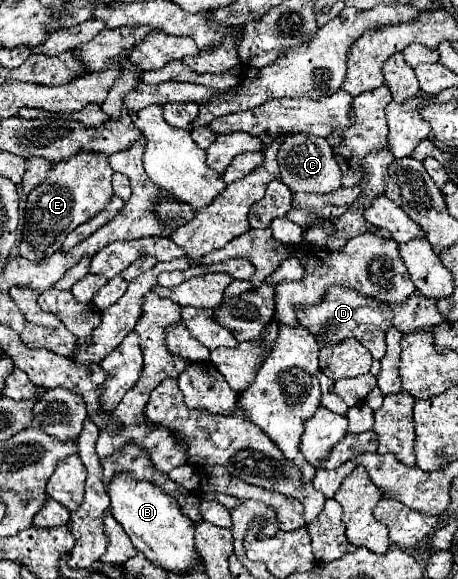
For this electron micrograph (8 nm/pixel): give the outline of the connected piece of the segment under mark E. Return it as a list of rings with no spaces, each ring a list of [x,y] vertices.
[[[81,152],[69,158],[67,162],[53,164],[49,178],[41,186],[37,186],[27,198],[19,254],[27,260],[41,260],[57,252],[71,230],[75,230],[79,224],[87,222],[101,210],[105,210],[113,196],[111,176],[113,170],[107,164],[107,156],[103,154]]]

